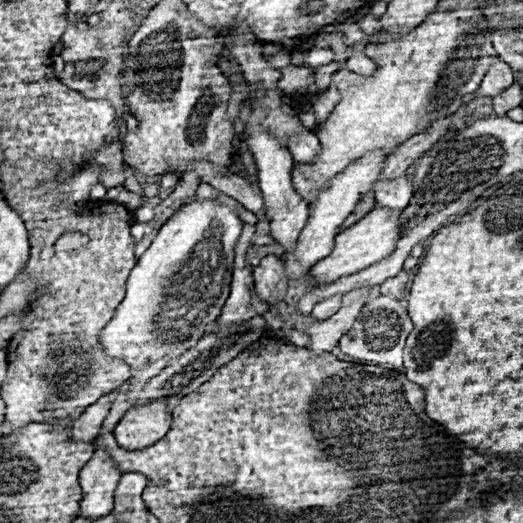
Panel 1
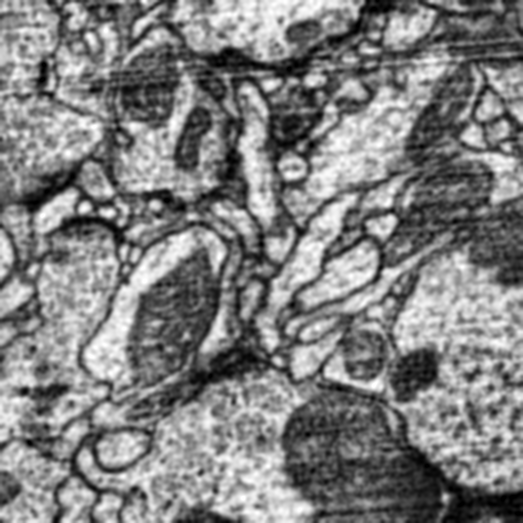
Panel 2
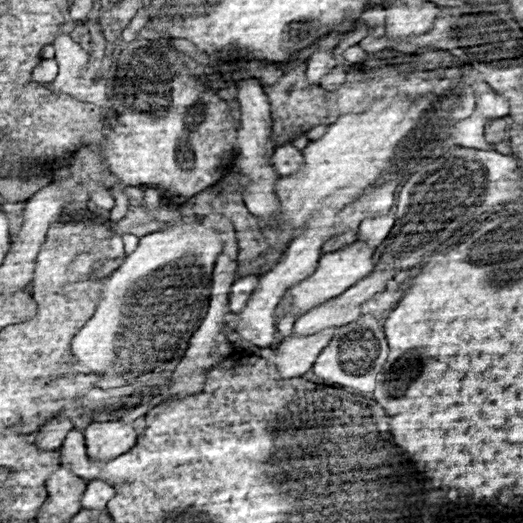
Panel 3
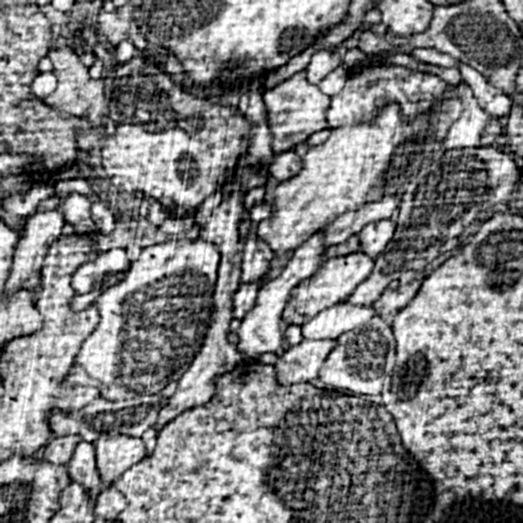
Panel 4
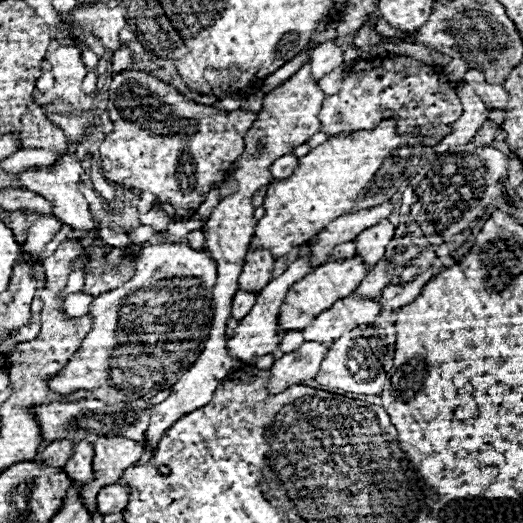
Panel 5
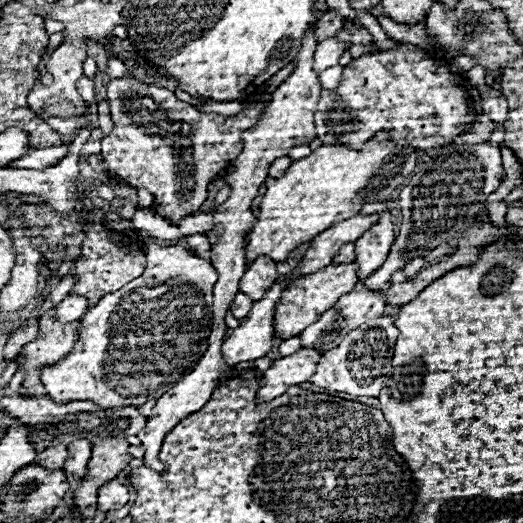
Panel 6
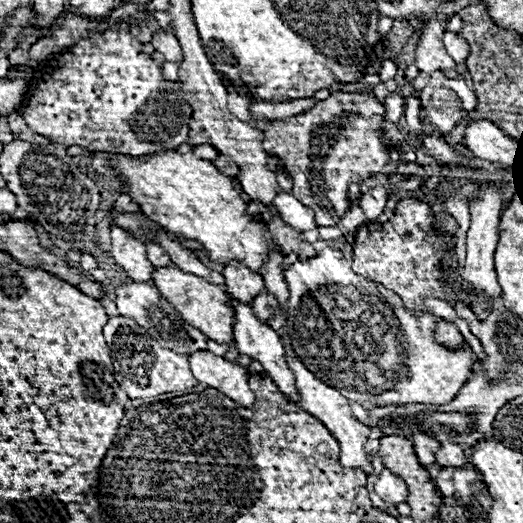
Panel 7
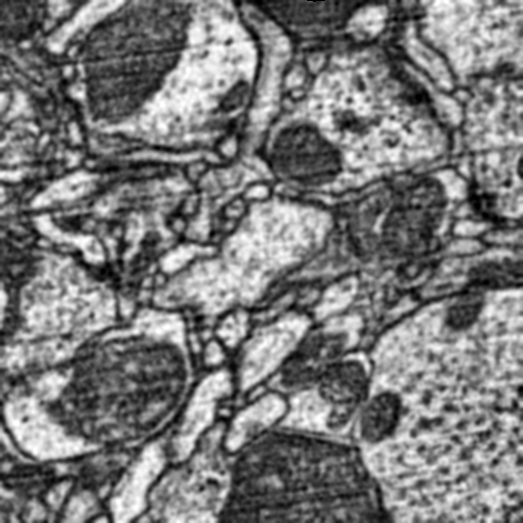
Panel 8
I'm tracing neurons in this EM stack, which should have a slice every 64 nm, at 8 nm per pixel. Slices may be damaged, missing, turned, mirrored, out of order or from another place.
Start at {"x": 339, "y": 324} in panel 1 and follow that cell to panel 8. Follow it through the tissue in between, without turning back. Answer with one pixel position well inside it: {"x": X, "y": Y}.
{"x": 256, "y": 418}

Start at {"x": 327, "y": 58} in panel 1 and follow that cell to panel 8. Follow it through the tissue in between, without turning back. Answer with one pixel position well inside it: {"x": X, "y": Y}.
{"x": 299, "y": 74}

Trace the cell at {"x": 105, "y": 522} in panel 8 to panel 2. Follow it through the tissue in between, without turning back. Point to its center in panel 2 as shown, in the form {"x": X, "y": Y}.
{"x": 106, "y": 512}

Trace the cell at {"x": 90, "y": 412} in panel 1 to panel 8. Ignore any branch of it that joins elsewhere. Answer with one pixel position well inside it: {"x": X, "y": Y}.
{"x": 35, "y": 511}

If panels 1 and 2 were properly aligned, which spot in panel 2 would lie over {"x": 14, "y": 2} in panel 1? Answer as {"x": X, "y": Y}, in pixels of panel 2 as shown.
{"x": 9, "y": 16}

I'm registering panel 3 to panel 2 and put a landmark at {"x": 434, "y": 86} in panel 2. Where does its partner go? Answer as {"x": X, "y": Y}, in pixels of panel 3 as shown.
{"x": 434, "y": 85}

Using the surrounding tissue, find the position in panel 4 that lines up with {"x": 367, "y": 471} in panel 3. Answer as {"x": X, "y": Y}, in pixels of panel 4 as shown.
{"x": 378, "y": 474}

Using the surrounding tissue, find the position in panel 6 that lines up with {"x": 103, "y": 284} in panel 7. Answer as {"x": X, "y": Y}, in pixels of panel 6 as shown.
{"x": 398, "y": 285}

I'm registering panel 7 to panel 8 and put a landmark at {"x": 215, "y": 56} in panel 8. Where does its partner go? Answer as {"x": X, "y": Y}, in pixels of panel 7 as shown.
{"x": 240, "y": 13}

